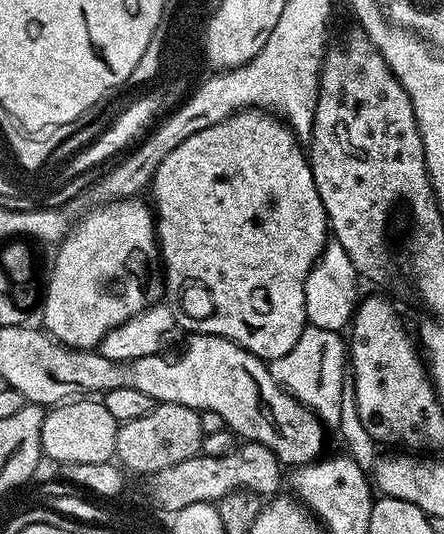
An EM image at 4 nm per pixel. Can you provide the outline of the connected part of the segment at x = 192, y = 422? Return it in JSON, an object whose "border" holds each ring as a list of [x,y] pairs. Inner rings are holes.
{"border":[[[154,403],[143,418],[131,418],[131,422],[118,427],[115,460],[126,473],[138,472],[142,478],[148,478],[159,470],[167,470],[167,466],[179,466],[179,462],[187,462],[187,458],[198,455],[204,438],[201,413],[196,408]]]}

